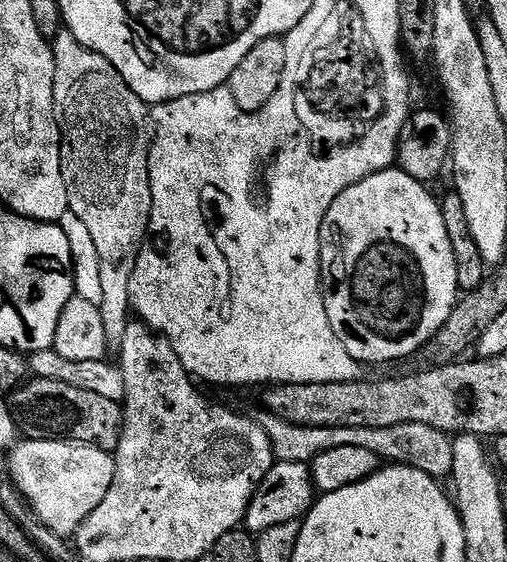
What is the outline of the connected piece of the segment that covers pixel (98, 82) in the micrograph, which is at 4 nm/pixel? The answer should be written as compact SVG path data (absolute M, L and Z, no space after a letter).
M62 29L52 40L52 45L56 60L54 112L58 115L58 132L62 136L60 172L64 176L64 188L68 188L69 213L84 224L89 245L94 245L94 254L98 257L98 294L102 297L97 307L104 322L107 343L118 344L132 320L130 280L138 251L150 229L152 110L140 96L136 96L136 92L132 92L132 88L128 88L124 76L120 76L104 56L84 48L69 30Z

